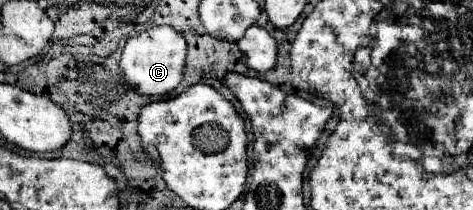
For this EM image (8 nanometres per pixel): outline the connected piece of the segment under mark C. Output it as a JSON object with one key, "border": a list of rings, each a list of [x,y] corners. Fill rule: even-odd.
{"border":[[[168,25],[152,27],[144,33],[132,37],[122,51],[120,67],[130,83],[130,87],[138,95],[164,95],[178,87],[184,73],[184,57],[186,57],[186,41],[180,33],[176,33]],[[146,37],[146,39],[144,39]]]}

